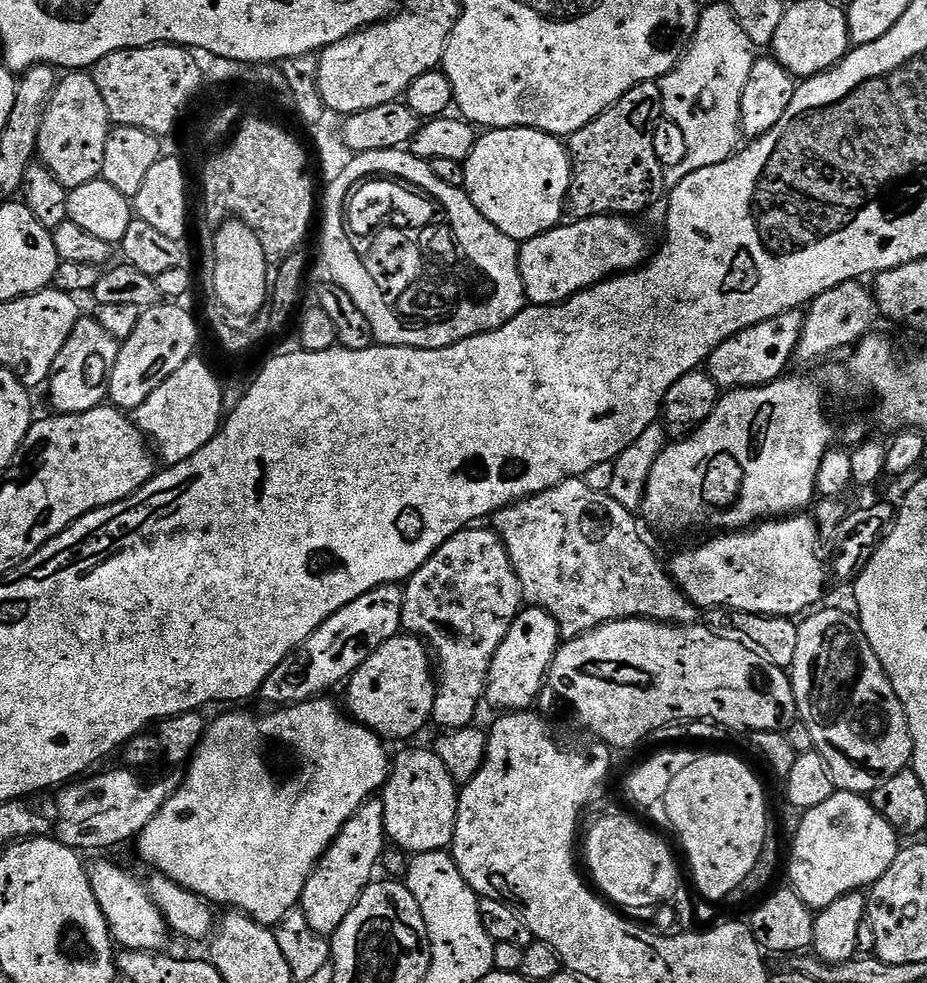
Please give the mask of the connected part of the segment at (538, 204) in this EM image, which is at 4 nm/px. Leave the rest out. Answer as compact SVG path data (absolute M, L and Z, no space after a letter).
M493 128L477 139L474 150L463 161L463 166L466 170L463 189L470 202L474 202L486 222L494 222L494 226L498 226L498 230L512 240L529 240L557 227L565 219L568 191L572 185L572 158L561 137L533 128Z

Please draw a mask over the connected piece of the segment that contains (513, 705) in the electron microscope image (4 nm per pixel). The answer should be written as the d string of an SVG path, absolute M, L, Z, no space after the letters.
M525 607L516 615L502 646L492 659L488 671L487 703L501 704L504 712L522 712L533 707L536 695L541 695L546 683L548 668L562 641L558 622L545 608Z

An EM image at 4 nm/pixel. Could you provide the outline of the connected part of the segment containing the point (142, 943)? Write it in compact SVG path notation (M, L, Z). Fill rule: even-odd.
M100 860L88 868L90 886L94 890L94 898L98 898L98 906L112 931L113 941L121 949L133 948L139 952L161 951L170 937L170 929L164 915L148 895L147 883L136 876L131 876L124 868L111 864L108 860Z

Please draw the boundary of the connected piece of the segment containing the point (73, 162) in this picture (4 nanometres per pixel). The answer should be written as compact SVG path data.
M72 70L59 79L50 98L36 151L54 178L71 190L91 180L101 179L109 131L106 102L102 102L102 93L98 91L98 86L94 86L94 78L87 71Z

